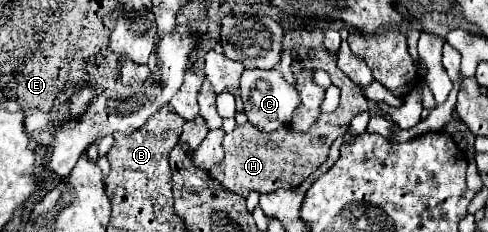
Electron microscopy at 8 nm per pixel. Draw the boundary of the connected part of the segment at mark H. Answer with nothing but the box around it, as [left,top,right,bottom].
[209,40,369,198]

